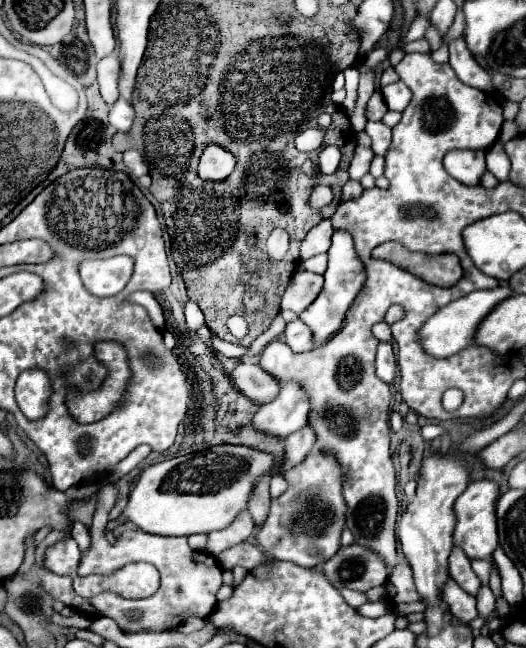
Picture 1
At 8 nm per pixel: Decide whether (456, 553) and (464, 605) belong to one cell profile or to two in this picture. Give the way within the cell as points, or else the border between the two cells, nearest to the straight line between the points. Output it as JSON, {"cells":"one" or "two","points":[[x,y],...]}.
{"cells":"two","points":[[449,575],[465,592],[476,596]]}

